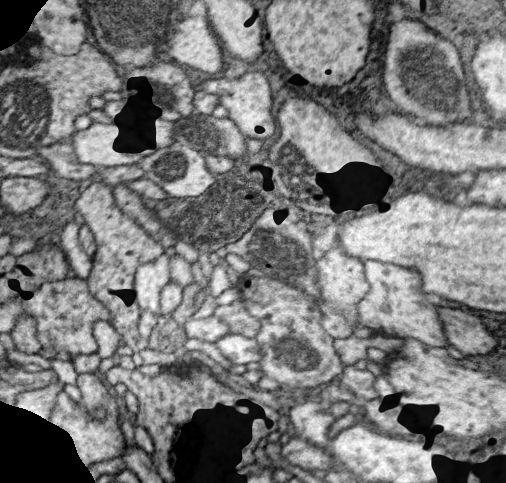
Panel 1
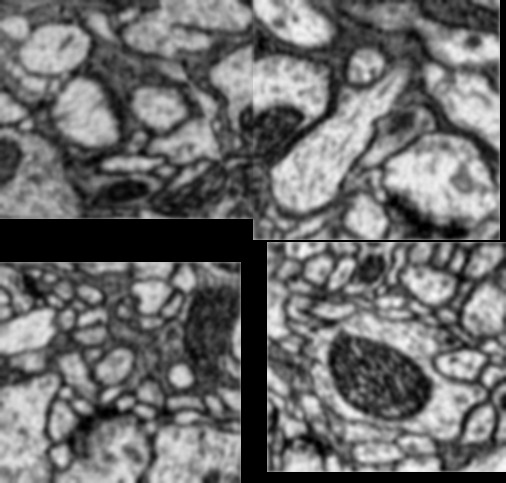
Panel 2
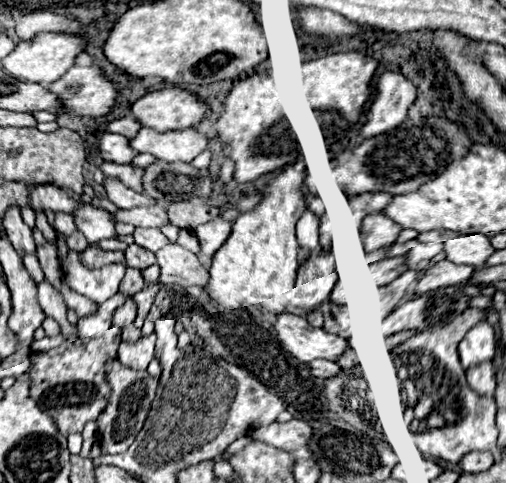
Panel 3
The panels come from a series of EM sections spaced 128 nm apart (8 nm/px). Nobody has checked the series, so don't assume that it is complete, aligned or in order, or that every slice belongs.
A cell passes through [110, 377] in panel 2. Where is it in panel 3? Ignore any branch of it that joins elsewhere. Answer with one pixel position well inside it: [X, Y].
[125, 316]

